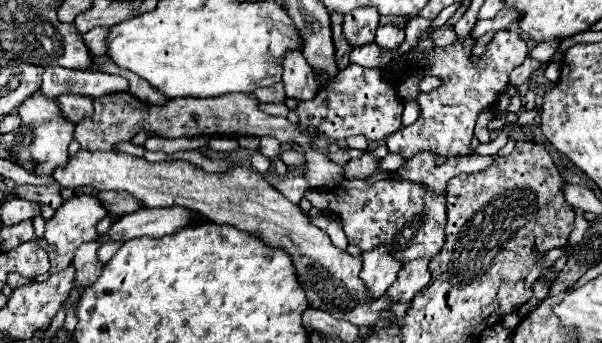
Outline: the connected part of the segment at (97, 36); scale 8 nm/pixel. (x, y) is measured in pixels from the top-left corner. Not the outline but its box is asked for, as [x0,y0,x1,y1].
[83,28,109,70]

